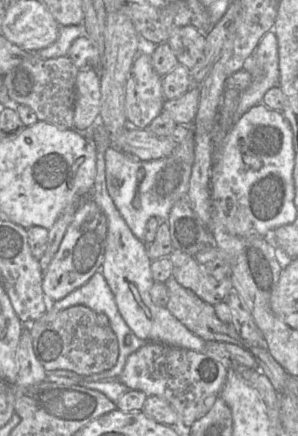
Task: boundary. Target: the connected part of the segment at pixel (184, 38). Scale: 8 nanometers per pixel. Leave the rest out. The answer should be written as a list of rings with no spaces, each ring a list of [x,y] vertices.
[[[183,26],[176,29],[166,43],[172,49],[179,64],[192,69],[204,54],[205,41],[205,33],[193,26]]]

